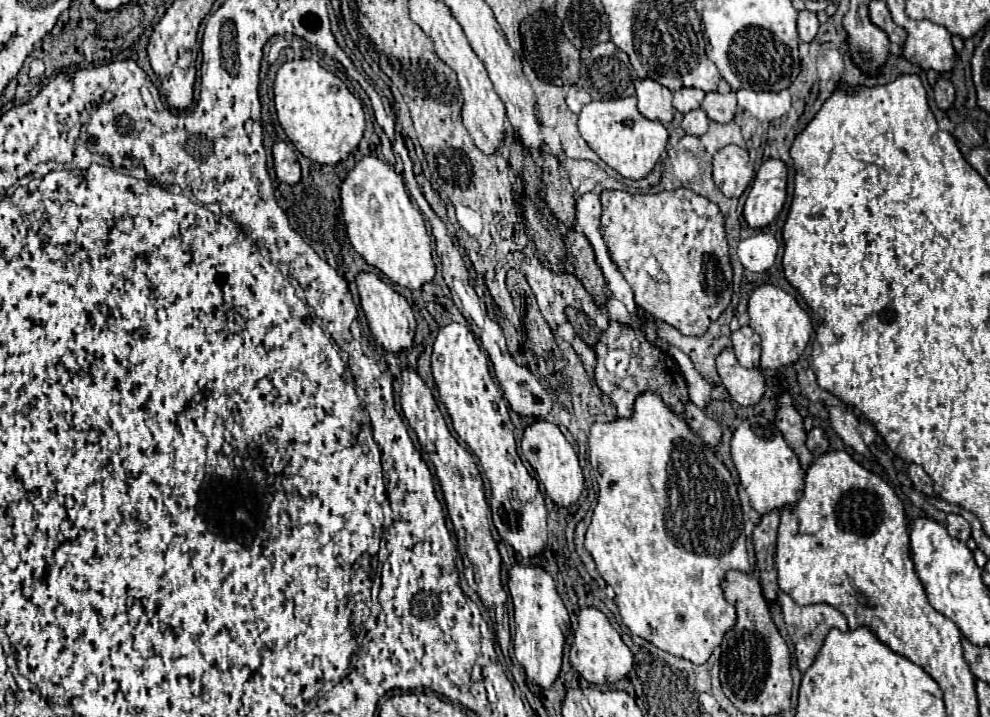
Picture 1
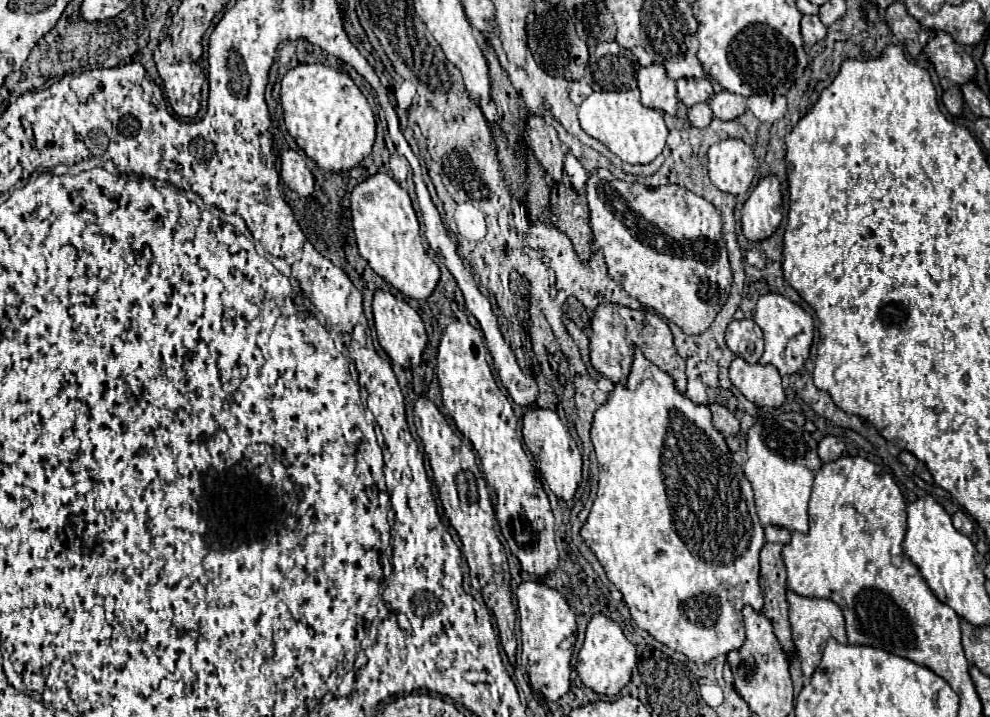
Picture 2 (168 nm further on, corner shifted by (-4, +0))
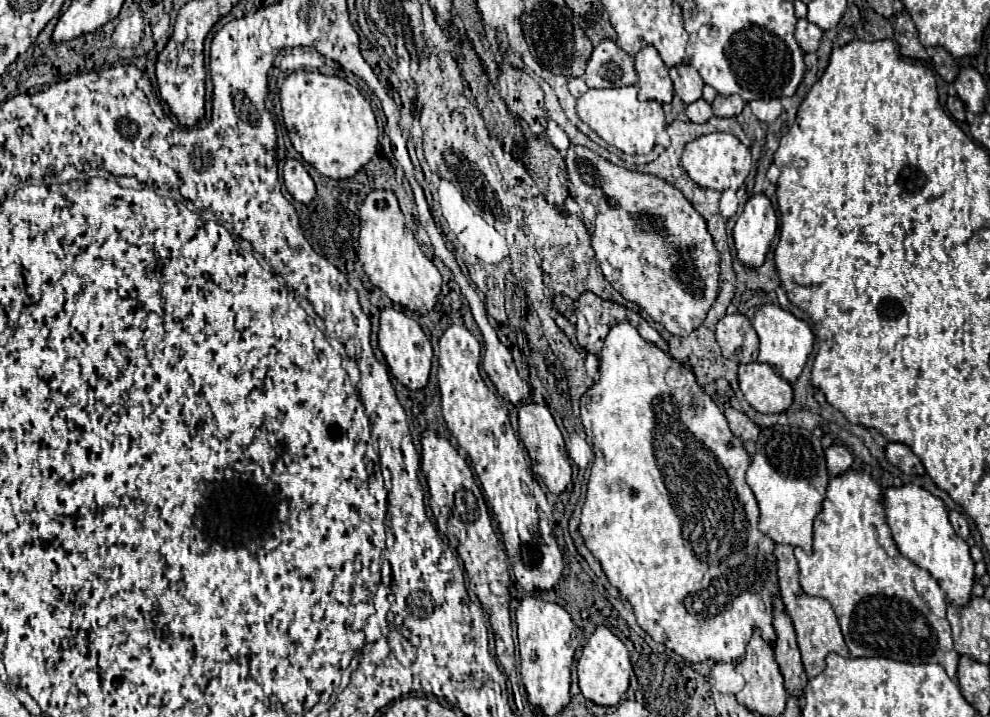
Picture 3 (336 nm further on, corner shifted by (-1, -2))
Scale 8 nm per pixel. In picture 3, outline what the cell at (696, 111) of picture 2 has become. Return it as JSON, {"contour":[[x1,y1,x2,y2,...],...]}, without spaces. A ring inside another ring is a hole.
{"contour":[[703,98,691,102,687,108,685,108,685,114,691,122,697,122,697,124,703,124,707,122,711,116,713,116,713,110,711,110,711,104,707,104]]}

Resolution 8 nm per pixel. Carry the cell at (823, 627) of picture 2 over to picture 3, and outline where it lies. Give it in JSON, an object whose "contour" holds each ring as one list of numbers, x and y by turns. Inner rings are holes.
{"contour":[[777,544,775,546,775,556,779,560,779,586,781,586,781,598,785,602,785,610,795,626,797,632,797,642,799,642,799,650,803,656,803,666,809,678,815,678,817,674,821,674,825,670,825,658,831,652,841,654,843,658,849,656,849,648,841,636,841,628,839,622,835,618,835,612,831,608,831,604,823,598,815,598,809,596,801,590,799,586,799,566,797,560,793,556,793,548,785,546,785,544]]}

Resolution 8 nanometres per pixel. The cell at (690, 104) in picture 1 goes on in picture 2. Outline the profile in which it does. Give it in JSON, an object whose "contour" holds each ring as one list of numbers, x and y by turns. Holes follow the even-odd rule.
{"contour":[[682,78,676,84,678,84,678,98,684,102,686,108,690,108,694,104,700,104,700,102,708,102,710,96,714,94,710,80]]}

